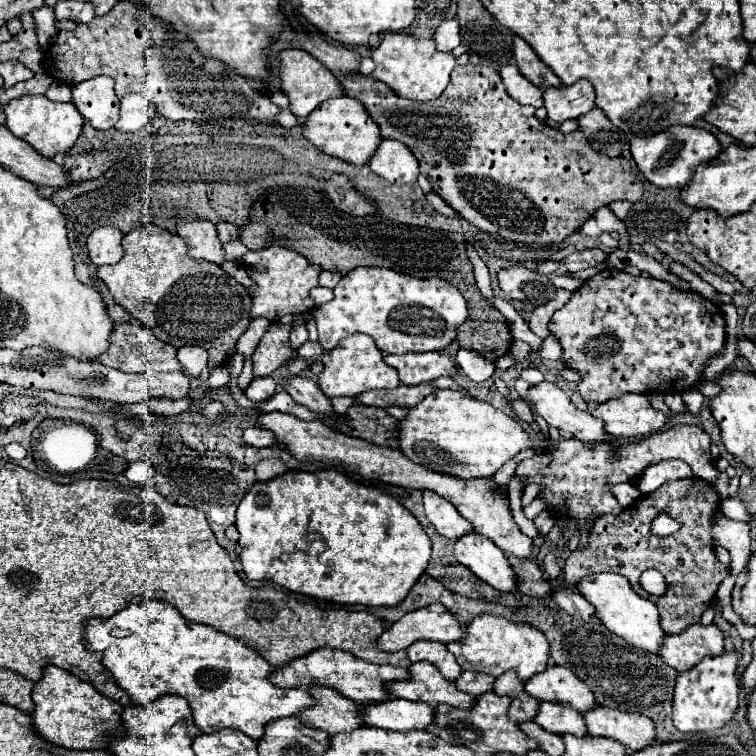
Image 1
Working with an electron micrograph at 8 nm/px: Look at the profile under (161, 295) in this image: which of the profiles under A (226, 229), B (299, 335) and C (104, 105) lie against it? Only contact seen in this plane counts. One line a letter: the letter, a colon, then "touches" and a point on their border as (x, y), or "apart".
A: apart
B: apart
C: apart

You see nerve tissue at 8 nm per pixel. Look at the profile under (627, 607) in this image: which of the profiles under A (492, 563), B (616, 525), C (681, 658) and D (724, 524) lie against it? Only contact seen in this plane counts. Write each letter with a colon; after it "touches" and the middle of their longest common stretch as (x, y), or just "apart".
A: apart
B: touches (633, 590)
C: touches (662, 643)
D: apart

